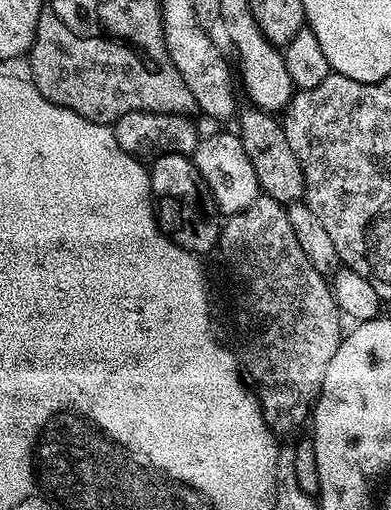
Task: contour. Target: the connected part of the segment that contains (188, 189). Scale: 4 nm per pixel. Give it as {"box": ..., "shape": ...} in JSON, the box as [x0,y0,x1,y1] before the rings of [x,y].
{"box":[148,153,223,255],"shape":[[[169,153],[153,158],[148,172],[154,216],[158,218],[162,234],[189,253],[203,255],[215,252],[223,222],[218,205],[212,199],[212,191],[208,191],[208,183],[204,183],[200,171],[196,171],[193,160],[184,153]]]}

